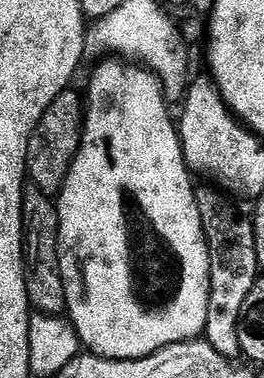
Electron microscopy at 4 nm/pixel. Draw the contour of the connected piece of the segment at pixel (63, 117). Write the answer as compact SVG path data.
M74 88L63 90L60 96L56 96L56 100L52 100L52 104L48 104L44 116L40 116L26 149L26 173L29 181L40 188L40 192L51 196L62 193L66 177L82 143L83 121L84 98Z

